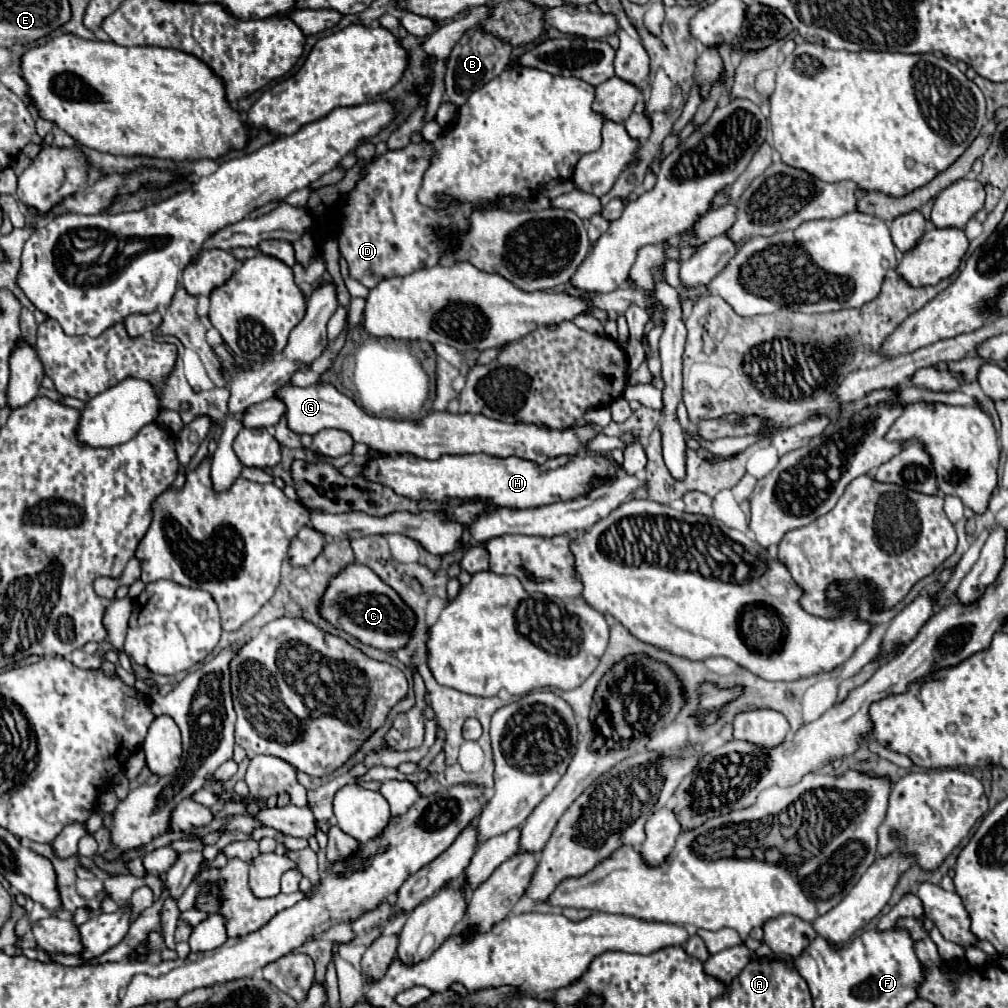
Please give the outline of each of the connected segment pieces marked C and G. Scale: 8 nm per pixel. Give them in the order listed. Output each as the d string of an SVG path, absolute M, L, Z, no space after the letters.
M359 563L343 567L329 581L319 601L319 615L329 625L349 633L361 643L383 651L405 647L409 641L409 633L415 625L415 615L411 615L409 607L403 607L399 595L395 595L395 591L391 591L391 587L387 587L387 583L383 583L369 567L363 567Z
M293 383L283 385L275 391L275 397L285 403L287 427L297 435L315 435L323 429L347 431L355 443L365 443L369 449L393 455L411 453L421 459L439 459L441 455L467 455L467 453L487 453L493 457L523 457L543 463L555 455L575 455L589 439L595 437L595 425L571 427L567 431L539 429L527 423L505 423L497 419L487 419L485 415L453 415L429 411L421 421L397 421L381 419L363 411L351 397L339 393L331 383L317 383L309 387L297 387Z

